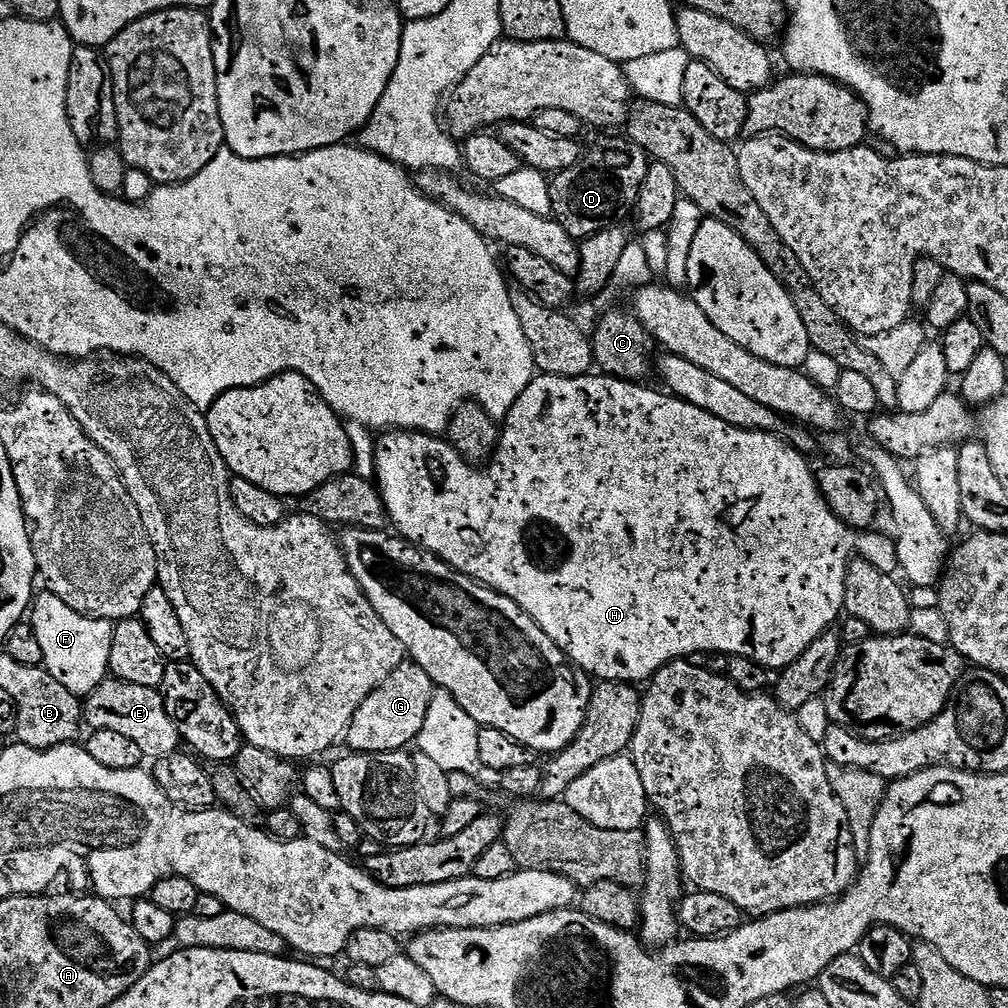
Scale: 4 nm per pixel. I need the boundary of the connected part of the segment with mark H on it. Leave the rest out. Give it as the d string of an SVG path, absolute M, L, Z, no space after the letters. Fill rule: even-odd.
M537 374L533 376L530 386L526 386L526 390L522 390L518 402L514 402L514 406L504 417L500 428L500 441L497 442L496 451L492 453L492 459L487 461L486 466L477 466L465 460L458 454L458 450L452 448L447 439L441 438L439 435L407 430L385 431L381 435L384 437L379 437L376 440L374 480L388 511L391 527L405 540L410 541L418 548L424 548L430 554L434 554L439 560L449 564L456 572L466 574L471 580L485 584L487 588L493 588L498 594L513 600L559 646L581 673L592 678L597 676L595 678L597 681L637 682L636 680L641 680L641 682L647 682L655 676L659 668L665 668L672 661L685 658L694 651L725 652L728 656L745 656L758 662L763 668L783 670L789 664L793 664L806 651L810 642L814 642L814 638L829 631L837 623L835 614L828 612L828 520L830 521L830 513L828 503L822 498L820 488L816 484L816 472L804 461L807 460L805 453L791 447L788 440L779 435L771 432L742 430L738 426L730 426L726 422L722 422L722 418L714 418L714 414L706 414L706 410L698 410L698 406L688 404L684 400L677 400L675 396L665 394L663 391L660 391L661 393L655 392L652 388L644 387L648 386L631 380L617 380L615 376L607 374L589 374L578 378L558 378L557 376Z

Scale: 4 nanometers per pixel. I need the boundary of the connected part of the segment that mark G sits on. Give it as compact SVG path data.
M405 662L398 665L388 677L364 699L362 706L354 714L346 733L349 749L352 752L399 752L407 749L408 743L415 741L422 730L422 722L426 722L428 702L432 698L434 685L422 666Z

